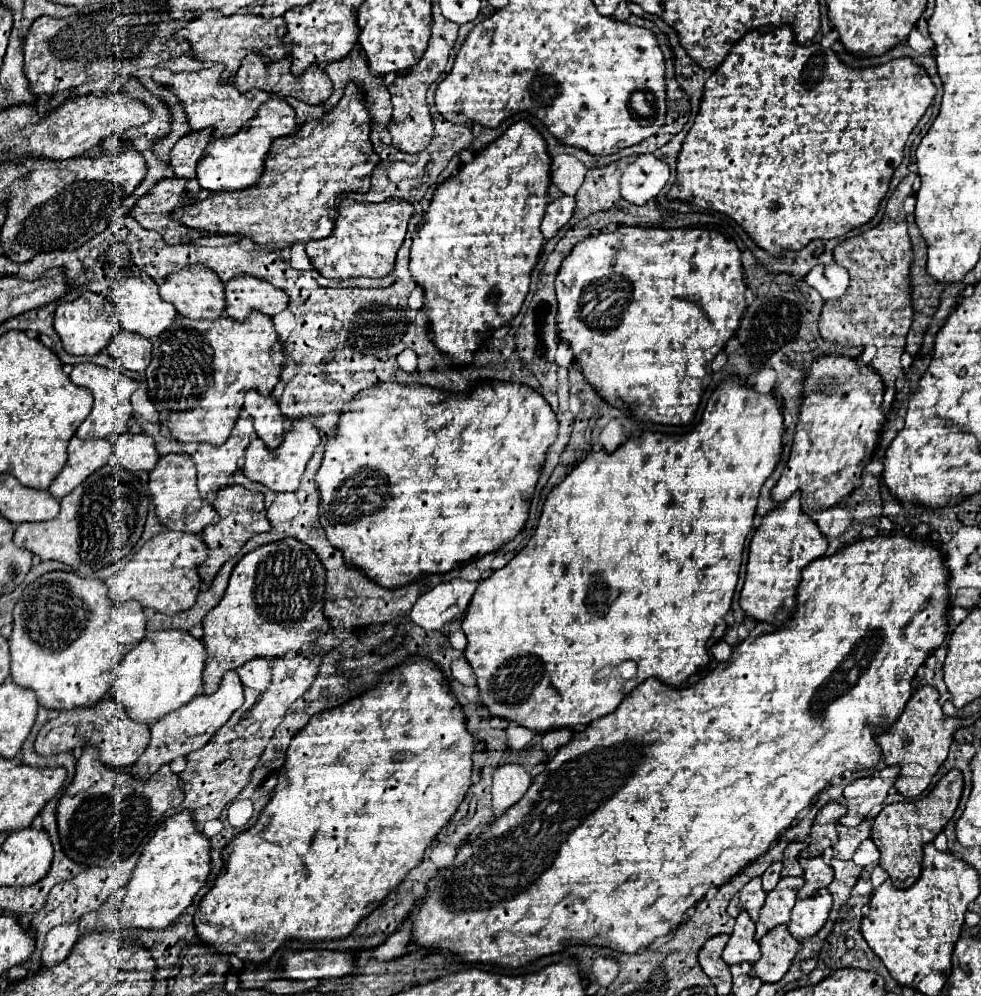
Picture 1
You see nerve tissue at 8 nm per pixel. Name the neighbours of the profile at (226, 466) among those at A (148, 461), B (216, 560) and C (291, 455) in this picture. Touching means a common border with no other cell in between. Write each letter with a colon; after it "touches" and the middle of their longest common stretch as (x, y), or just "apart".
A: apart
B: touches (218, 489)
C: touches (248, 444)

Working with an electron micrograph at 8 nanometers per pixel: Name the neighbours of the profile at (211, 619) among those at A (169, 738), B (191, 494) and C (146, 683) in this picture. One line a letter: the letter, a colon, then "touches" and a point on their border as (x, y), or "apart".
A: touches (220, 681)
B: apart
C: touches (205, 660)

